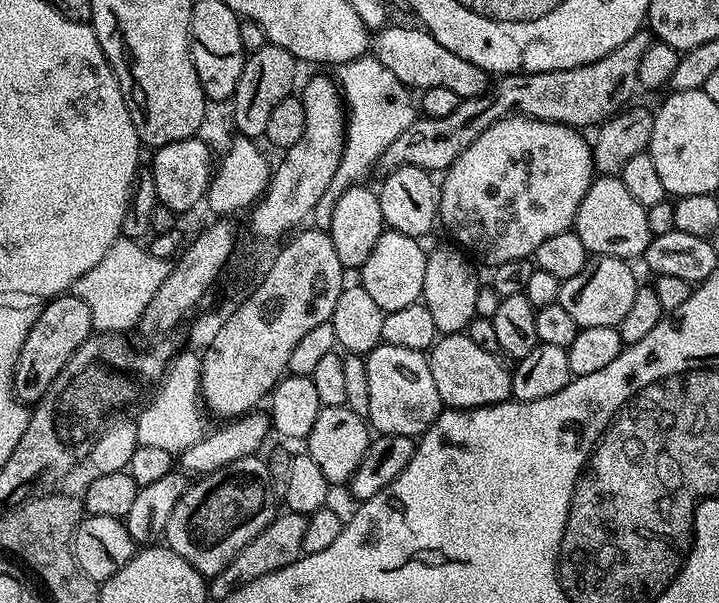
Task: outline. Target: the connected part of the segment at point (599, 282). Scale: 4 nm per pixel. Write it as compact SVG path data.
M592 256L574 278L563 281L560 285L559 303L574 318L577 329L590 326L617 327L626 318L634 294L638 287L636 276L632 273L633 265L627 260L619 260L613 256Z

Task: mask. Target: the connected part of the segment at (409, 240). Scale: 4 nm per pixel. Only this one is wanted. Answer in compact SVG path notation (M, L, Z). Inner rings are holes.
M385 230L378 238L374 250L370 250L370 258L366 258L366 262L358 269L359 287L364 288L370 298L374 298L375 304L383 312L403 310L423 297L428 252L420 244L423 243L417 237Z

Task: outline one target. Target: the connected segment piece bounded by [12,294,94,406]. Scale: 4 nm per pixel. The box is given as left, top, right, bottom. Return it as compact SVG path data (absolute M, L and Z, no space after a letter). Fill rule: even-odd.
M74 294L51 297L45 303L42 314L36 316L34 326L30 326L30 334L26 334L26 342L22 342L16 373L12 376L16 399L29 406L35 406L46 394L46 390L50 390L62 366L70 362L74 350L78 350L78 346L82 346L82 342L86 342L93 332L90 306L86 306L82 298Z

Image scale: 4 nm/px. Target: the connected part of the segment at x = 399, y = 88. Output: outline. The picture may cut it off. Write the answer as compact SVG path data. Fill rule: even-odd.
M372 54L339 65L338 83L342 99L346 105L346 127L344 130L344 149L338 170L314 213L317 225L327 226L334 214L338 198L352 184L359 184L370 168L375 169L386 146L406 130L418 118L418 108L414 103L410 88L394 76Z

